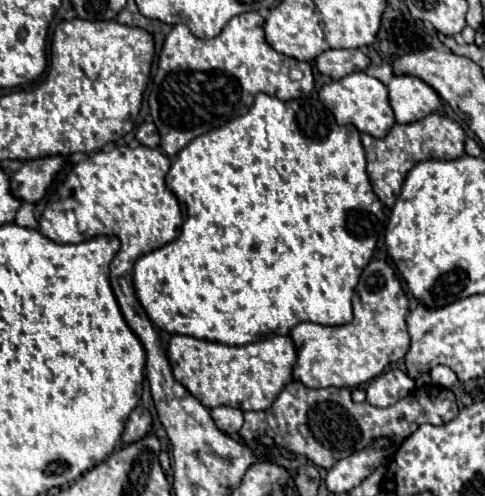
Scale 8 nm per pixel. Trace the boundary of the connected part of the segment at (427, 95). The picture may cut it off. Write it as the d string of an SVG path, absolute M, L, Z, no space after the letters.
M399 75L387 85L389 103L395 111L397 123L415 123L441 109L441 97L419 77Z

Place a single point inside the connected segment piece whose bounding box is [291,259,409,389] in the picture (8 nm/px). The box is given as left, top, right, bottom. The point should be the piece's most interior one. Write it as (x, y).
(346, 356)

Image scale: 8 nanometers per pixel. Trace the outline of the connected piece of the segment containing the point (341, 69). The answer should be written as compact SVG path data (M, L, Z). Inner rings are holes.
M327 49L315 59L315 65L323 75L331 79L343 79L349 73L365 71L369 57L361 49Z

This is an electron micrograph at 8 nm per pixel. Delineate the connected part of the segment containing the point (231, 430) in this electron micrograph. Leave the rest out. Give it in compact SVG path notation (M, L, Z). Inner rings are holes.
M215 407L211 409L211 417L221 431L227 435L237 435L243 427L243 413L233 407Z

